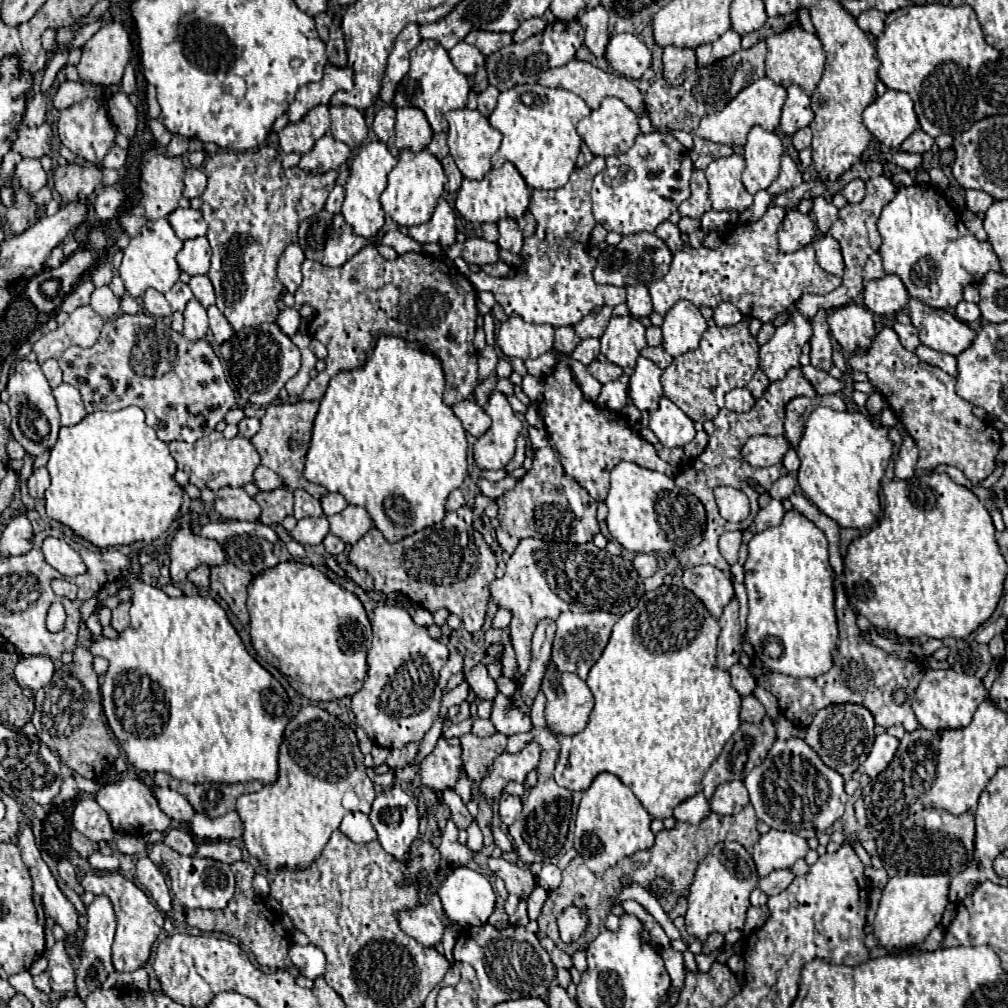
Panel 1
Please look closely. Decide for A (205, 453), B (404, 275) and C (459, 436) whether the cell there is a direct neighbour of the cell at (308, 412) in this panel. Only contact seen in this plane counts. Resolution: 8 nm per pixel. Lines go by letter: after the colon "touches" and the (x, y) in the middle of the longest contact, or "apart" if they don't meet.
A: touches (256, 450)
B: touches (309, 400)
C: touches (307, 452)

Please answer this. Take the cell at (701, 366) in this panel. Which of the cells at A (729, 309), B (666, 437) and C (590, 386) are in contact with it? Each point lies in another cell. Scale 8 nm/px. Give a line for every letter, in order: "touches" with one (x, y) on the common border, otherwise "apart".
A: touches (729, 325)
B: touches (679, 408)
C: apart

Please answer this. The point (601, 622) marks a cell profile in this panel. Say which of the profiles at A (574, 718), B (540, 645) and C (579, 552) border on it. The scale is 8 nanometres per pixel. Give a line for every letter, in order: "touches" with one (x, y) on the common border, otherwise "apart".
A: touches (566, 672)
B: touches (552, 641)
C: touches (587, 611)

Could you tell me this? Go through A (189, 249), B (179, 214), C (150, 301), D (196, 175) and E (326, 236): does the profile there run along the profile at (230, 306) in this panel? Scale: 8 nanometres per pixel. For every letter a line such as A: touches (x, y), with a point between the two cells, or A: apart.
A: touches (210, 253)
B: touches (205, 221)
C: apart
D: touches (206, 180)
E: touches (303, 220)

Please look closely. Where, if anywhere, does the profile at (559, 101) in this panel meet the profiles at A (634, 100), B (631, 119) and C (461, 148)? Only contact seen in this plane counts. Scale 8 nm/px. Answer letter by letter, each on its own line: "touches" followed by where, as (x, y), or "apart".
A: touches (569, 91)
B: touches (577, 124)
C: touches (501, 140)

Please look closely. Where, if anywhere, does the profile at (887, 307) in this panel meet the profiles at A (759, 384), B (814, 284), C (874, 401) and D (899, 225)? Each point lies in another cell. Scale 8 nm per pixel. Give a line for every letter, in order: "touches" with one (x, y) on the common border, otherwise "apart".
A: apart
B: apart
C: apart
D: touches (902, 282)

